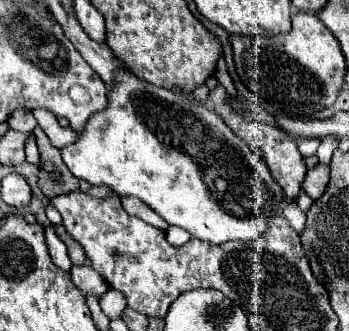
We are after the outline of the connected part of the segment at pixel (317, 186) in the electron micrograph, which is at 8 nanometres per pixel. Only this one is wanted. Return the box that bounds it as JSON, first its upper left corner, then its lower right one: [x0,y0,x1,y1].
[303,164,329,200]

